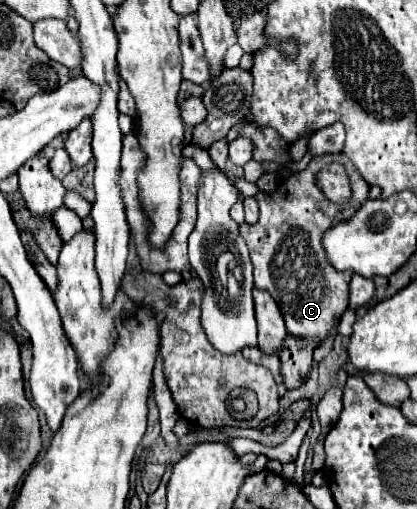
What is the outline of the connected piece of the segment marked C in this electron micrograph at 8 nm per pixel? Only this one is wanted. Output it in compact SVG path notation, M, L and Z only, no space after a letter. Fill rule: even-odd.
M327 154L313 158L305 170L283 178L275 192L267 194L259 190L255 194L261 210L259 220L253 226L241 224L239 232L249 248L255 288L263 288L273 296L291 336L299 336L301 340L315 340L315 344L321 346L327 340L331 328L339 322L341 314L347 310L349 282L353 274L337 272L329 266L321 248L321 234L343 216L349 218L353 212L357 212L359 206L363 206L367 200L367 192L369 186L351 166L347 156ZM333 162L343 164L347 178L351 180L351 200L347 204L325 200L325 196L321 196L321 188L315 184L317 172L321 172L325 164Z

